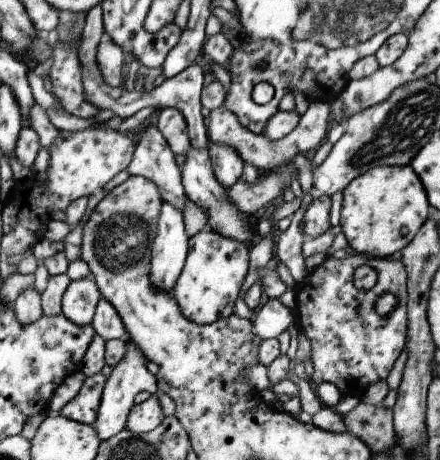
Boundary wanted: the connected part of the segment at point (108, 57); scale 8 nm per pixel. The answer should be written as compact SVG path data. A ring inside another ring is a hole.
M106 33L97 47L97 64L104 81L112 87L120 86L122 83L122 64L124 55L122 48L116 45Z

